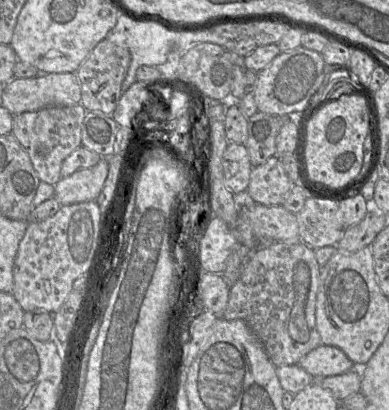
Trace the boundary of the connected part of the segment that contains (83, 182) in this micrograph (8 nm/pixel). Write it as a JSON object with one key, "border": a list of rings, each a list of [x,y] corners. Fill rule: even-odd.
{"border":[[[101,158],[96,165],[61,178],[54,185],[53,197],[61,206],[95,201],[104,186],[107,175],[108,158]]]}

